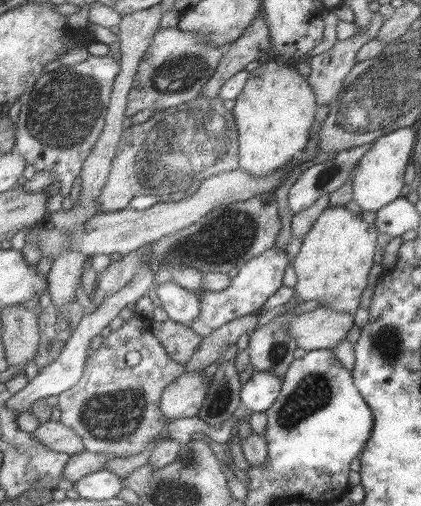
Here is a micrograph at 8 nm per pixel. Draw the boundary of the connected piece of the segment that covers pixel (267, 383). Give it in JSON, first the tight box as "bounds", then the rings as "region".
{"bounds":[240,370,282,412],"region":[[[270,370],[255,371],[240,390],[240,403],[251,412],[263,412],[279,396],[282,387],[282,378]]]}

